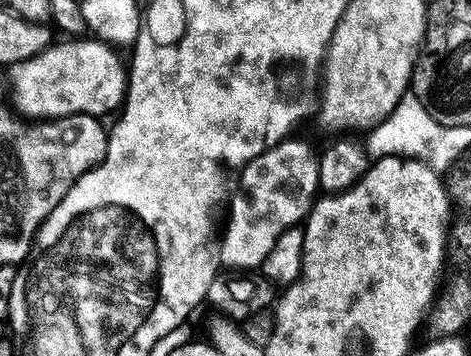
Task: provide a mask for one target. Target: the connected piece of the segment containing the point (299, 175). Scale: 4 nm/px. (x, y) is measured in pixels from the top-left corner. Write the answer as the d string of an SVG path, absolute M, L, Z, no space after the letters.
M285 139L280 142L279 145L273 145L264 150L264 152L259 153L254 159L250 159L250 163L246 163L244 168L239 170L238 177L240 177L240 190L235 190L234 196L231 198L230 201L230 213L232 209L232 215L229 217L227 216L226 225L228 221L228 230L223 230L222 233L222 240L219 242L218 245L218 257L221 262L224 261L228 265L234 265L236 268L235 270L238 271L252 271L248 269L252 269L255 267L263 266L264 259L268 252L270 251L270 247L274 245L278 235L282 233L282 231L288 229L291 225L297 225L300 222L303 222L305 218L308 216L308 212L312 210L314 202L317 200L318 197L318 186L320 184L320 162L318 160L318 153L317 150L312 150L310 146L307 145L304 141L292 141L293 139Z

